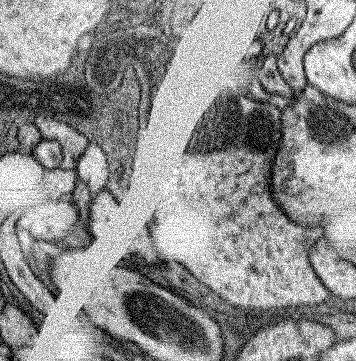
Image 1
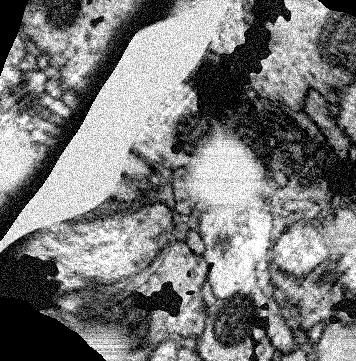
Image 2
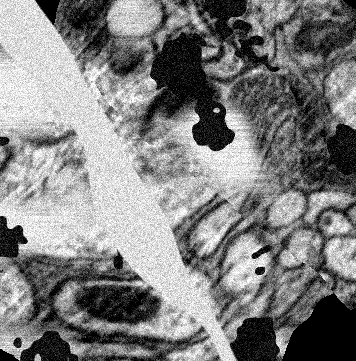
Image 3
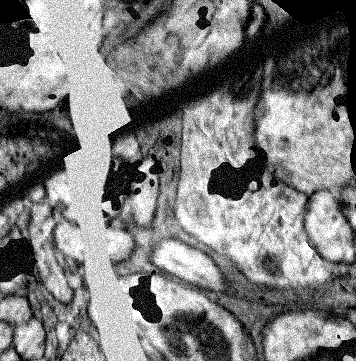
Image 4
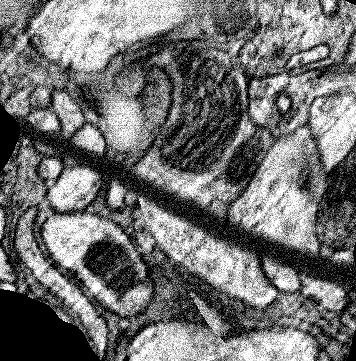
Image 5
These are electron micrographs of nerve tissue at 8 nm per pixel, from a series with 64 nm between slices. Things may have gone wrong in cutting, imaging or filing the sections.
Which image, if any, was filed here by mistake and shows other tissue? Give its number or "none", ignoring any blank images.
2

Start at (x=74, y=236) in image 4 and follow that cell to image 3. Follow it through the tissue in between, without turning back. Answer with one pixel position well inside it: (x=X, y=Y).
(x=244, y=265)

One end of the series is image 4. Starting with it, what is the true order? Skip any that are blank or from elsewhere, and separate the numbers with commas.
4, 1, 3, 5

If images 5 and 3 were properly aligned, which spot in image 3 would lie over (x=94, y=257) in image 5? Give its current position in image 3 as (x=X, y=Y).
(x=158, y=311)

